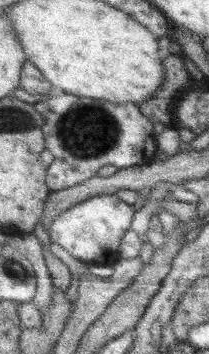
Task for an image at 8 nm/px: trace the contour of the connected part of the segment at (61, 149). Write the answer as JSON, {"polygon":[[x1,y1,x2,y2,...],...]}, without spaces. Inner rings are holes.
{"polygon":[[64,93,61,96,48,97,33,104,38,112,46,117,44,128,47,149,53,154,54,160,48,166,47,183,53,191,69,189,93,176,99,174,103,166,133,167,149,165,155,162,159,150,156,136,154,136,153,120,150,120,135,102,128,104,114,104,107,100,76,96]]}

